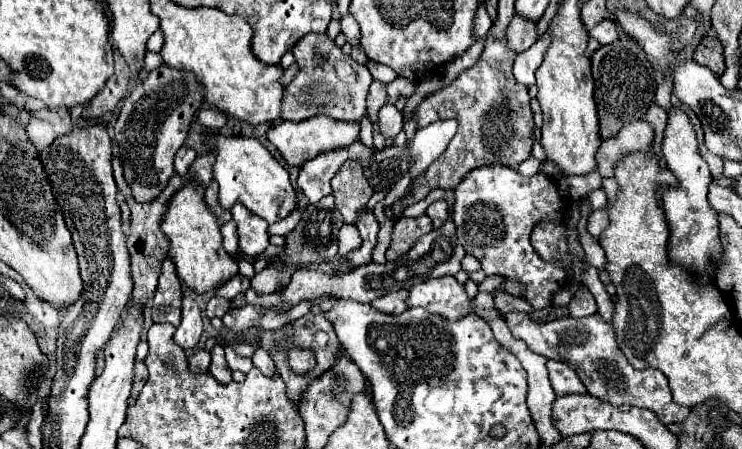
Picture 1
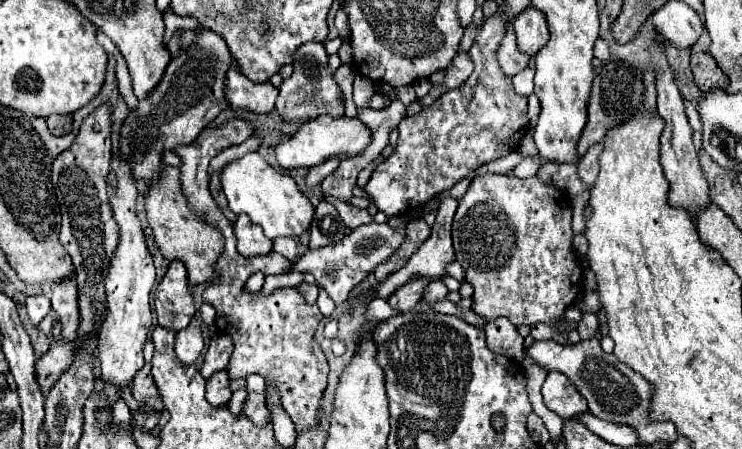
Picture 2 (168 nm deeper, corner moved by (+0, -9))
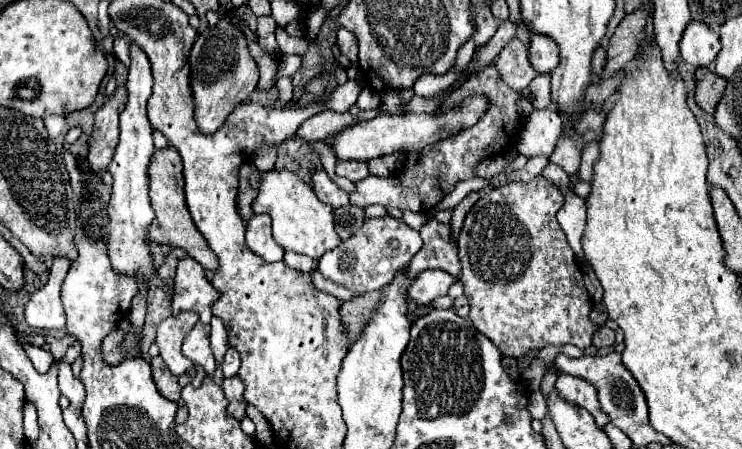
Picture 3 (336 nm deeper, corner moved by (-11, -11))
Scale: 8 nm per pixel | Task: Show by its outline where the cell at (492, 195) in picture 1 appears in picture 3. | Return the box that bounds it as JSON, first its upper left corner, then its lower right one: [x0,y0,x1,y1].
[456,177,598,359]

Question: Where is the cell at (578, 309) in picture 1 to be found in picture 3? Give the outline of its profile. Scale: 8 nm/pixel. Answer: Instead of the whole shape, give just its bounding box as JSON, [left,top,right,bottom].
[592,325,614,347]

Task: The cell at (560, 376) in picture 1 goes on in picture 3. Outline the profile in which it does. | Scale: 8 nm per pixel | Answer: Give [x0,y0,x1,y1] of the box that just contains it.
[556,373,610,429]

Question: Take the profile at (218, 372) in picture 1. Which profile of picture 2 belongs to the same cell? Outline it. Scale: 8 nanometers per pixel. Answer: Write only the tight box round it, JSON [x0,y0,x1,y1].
[207,371,231,405]

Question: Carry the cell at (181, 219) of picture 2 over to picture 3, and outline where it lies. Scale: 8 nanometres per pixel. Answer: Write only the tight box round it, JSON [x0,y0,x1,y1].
[148,145,218,271]

